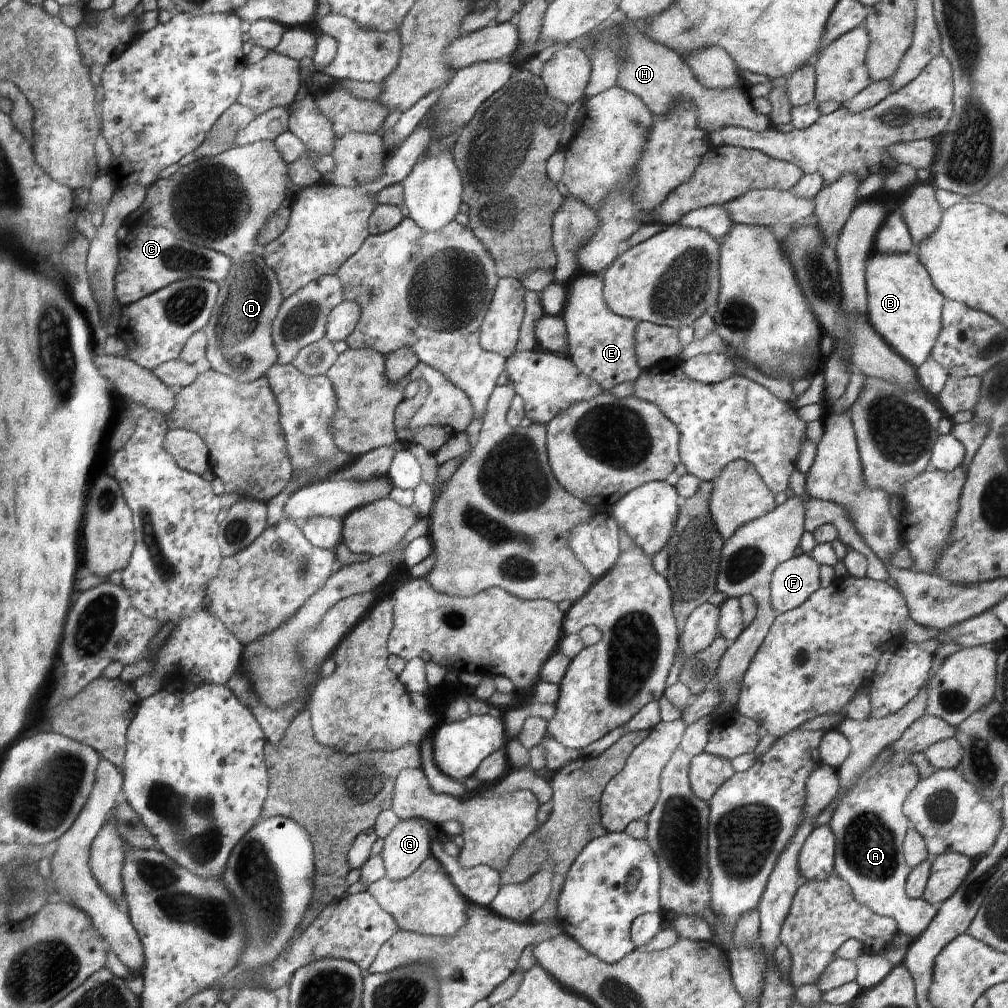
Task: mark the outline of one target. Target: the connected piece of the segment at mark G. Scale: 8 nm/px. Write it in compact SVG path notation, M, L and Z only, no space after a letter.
M418 817L400 819L384 839L380 858L384 860L386 878L408 878L430 856L430 830Z

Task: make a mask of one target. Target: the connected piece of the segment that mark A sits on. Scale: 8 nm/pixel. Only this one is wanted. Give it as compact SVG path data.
M922 714L918 720L915 720L905 731L900 740L884 748L878 758L868 766L868 770L856 780L856 784L840 796L829 826L837 837L836 863L834 864L834 873L849 884L853 890L854 897L860 904L866 905L872 912L880 916L888 916L890 919L897 920L898 928L901 934L908 938L908 943L918 939L922 932L929 928L933 922L934 916L937 916L940 905L930 904L921 898L910 898L906 896L906 881L911 874L909 865L904 858L903 842L906 832L910 826L909 817L906 816L904 804L906 797L921 782L916 764L911 761L911 755L916 752L926 752L932 744L953 738L957 732L957 727L948 724L942 718L936 718L932 714Z

